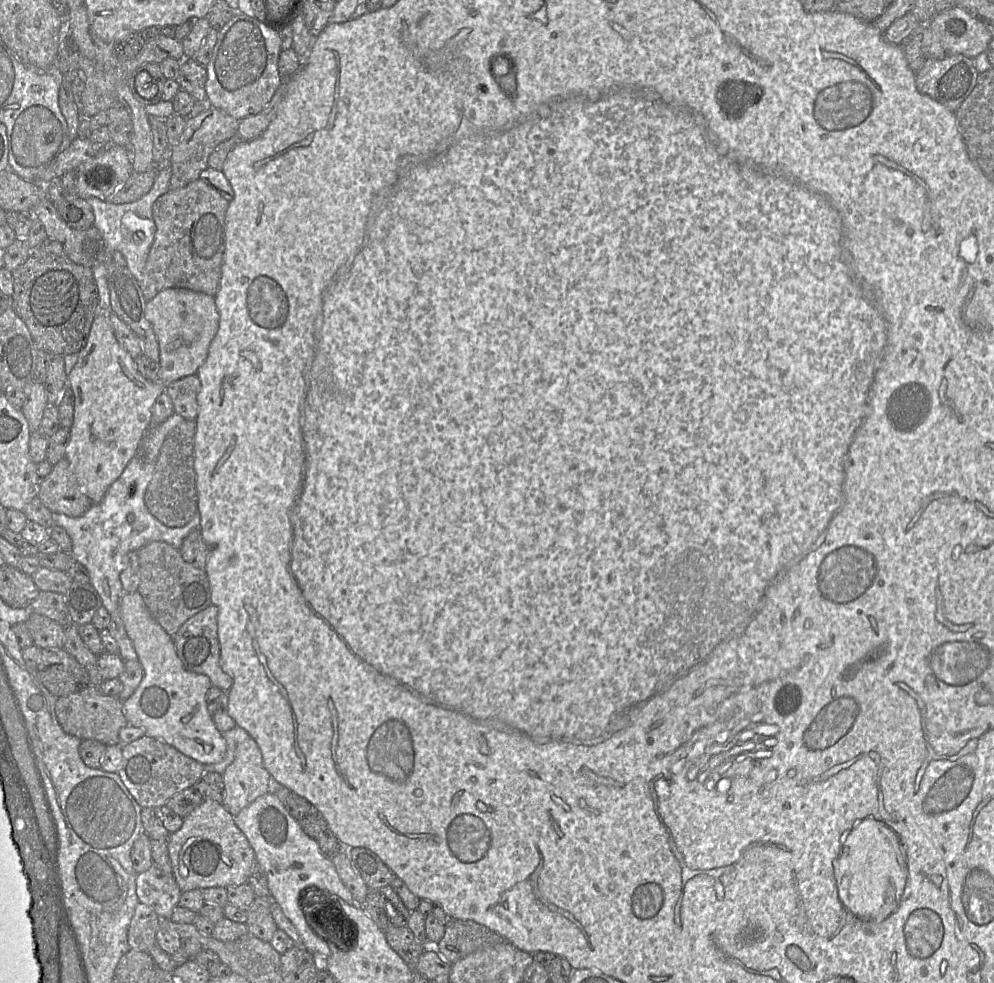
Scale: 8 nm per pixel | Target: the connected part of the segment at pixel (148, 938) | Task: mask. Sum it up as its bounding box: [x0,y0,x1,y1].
[128,902,161,952]

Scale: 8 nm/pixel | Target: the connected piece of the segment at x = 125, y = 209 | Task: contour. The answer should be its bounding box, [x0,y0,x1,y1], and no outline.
[86,166,171,282]

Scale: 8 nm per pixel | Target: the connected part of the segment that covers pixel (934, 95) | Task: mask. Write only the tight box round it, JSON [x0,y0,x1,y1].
[916,54,978,113]

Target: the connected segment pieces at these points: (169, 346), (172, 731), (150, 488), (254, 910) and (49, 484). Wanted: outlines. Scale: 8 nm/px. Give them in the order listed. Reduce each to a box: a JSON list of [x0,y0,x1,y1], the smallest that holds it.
[[143,288,219,393],[119,591,227,765],[144,420,199,527],[246,897,278,943],[38,459,91,517]]

